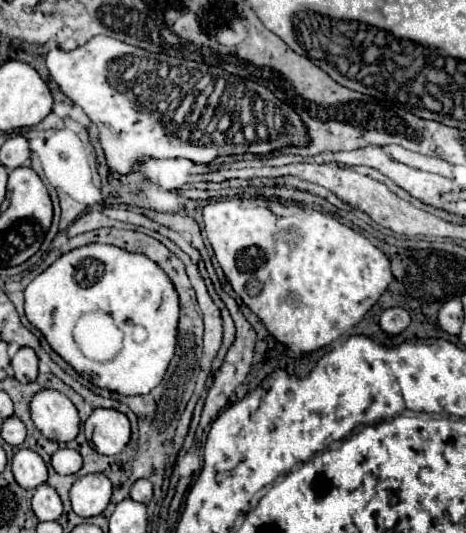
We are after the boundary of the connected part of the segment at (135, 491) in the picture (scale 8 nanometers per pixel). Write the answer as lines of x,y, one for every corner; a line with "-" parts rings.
138,479
130,491
130,497
138,503
150,503
152,499
152,483
148,479

